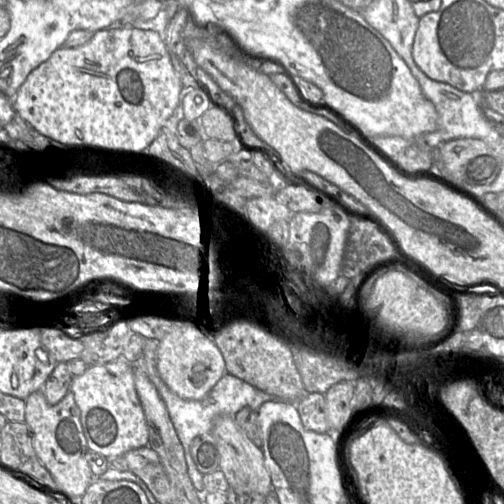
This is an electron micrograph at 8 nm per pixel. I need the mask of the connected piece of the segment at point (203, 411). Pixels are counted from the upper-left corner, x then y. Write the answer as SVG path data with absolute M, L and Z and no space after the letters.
M144 339L144 348L141 354L141 359L139 360L139 364L132 365L140 367L145 372L146 376L155 386L159 396L163 400L170 420L182 445L187 472L191 482L199 493L204 494L205 488L202 482L203 475L197 470L190 454L190 444L192 440L196 436L202 435L204 433L210 433L213 428L214 420L218 416L235 416L235 414L244 407L250 407L252 410L258 410L263 403L277 399L228 373L222 376L222 378L203 399L181 399L169 389L169 387L159 376L157 371L158 346L159 340Z

